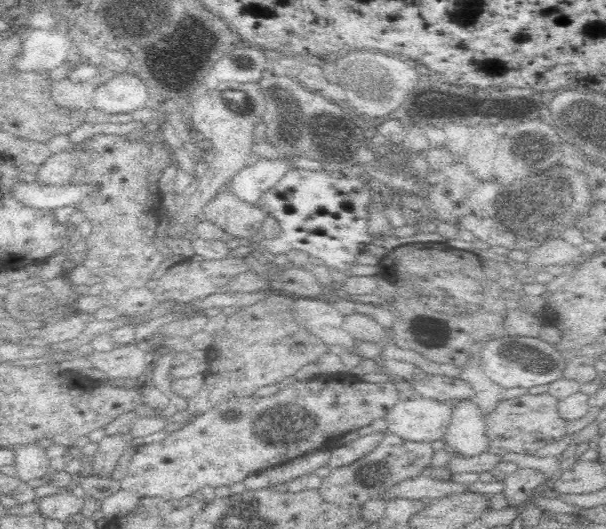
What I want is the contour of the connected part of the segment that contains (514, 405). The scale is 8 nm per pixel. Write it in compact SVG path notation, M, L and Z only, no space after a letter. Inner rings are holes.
M547 393L539 395L521 395L509 401L501 401L499 407L484 416L485 435L489 437L489 453L503 455L507 452L535 454L551 443L559 442L566 434L566 419L561 419L558 412L558 401ZM503 421L503 423L501 423Z

